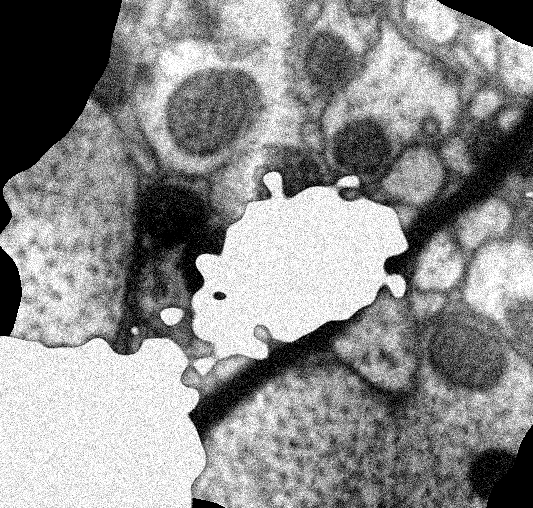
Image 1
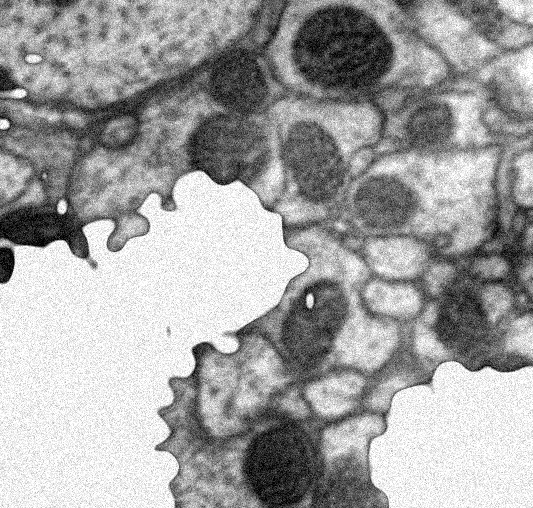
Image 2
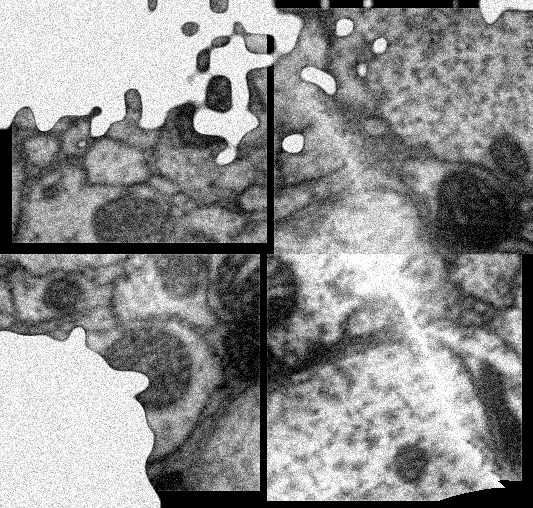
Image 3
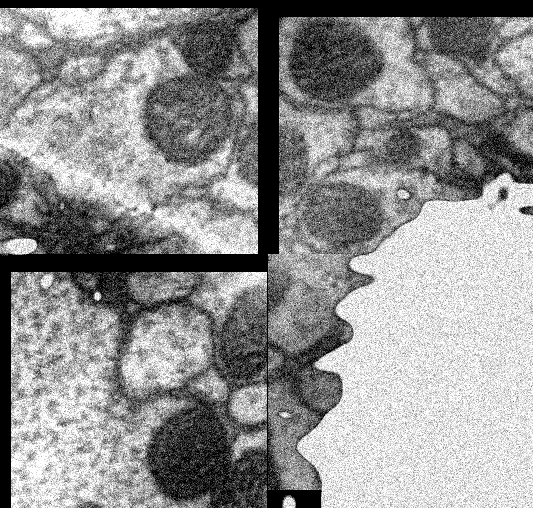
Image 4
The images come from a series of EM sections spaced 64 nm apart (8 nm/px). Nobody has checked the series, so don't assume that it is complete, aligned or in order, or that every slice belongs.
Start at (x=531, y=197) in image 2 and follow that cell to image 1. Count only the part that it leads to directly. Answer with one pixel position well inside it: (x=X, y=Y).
(x=429, y=16)

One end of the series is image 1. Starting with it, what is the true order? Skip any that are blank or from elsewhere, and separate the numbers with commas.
1, 2, 3, 4

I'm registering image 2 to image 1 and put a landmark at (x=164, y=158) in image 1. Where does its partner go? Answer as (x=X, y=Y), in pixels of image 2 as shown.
(x=276, y=41)

